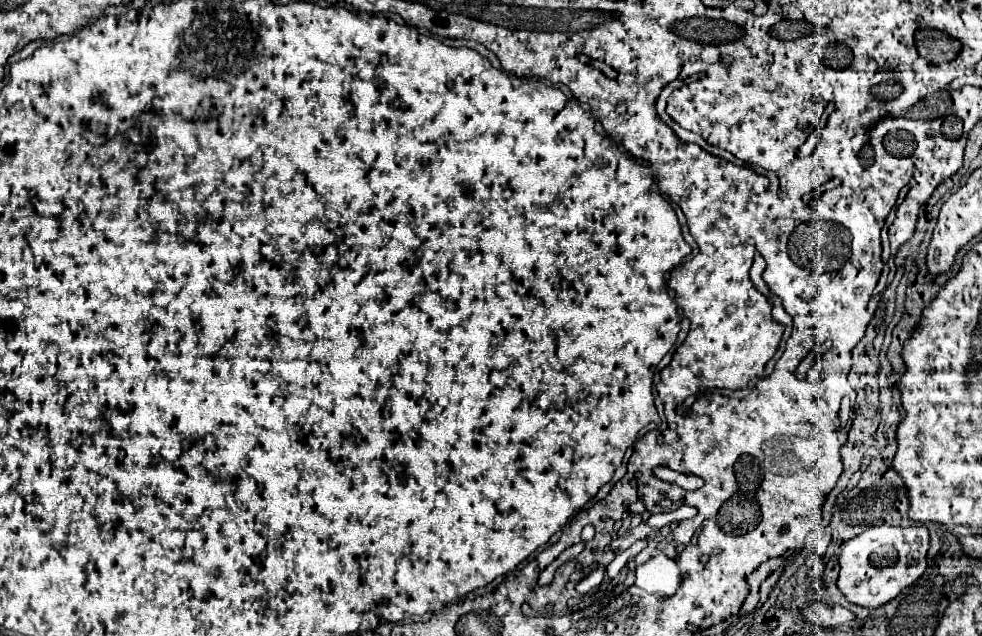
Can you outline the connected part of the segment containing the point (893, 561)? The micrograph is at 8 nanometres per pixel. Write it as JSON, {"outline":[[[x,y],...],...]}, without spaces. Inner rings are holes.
{"outline":[[[924,525],[868,527],[842,547],[838,556],[840,572],[837,586],[850,603],[878,609],[922,577],[927,568],[928,545],[930,537]]]}

